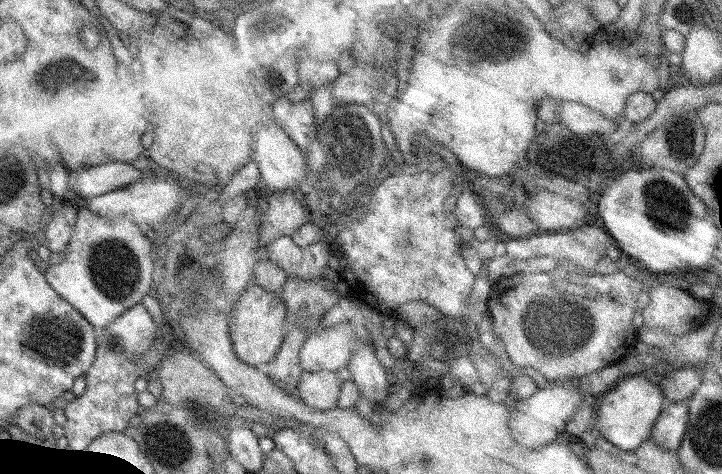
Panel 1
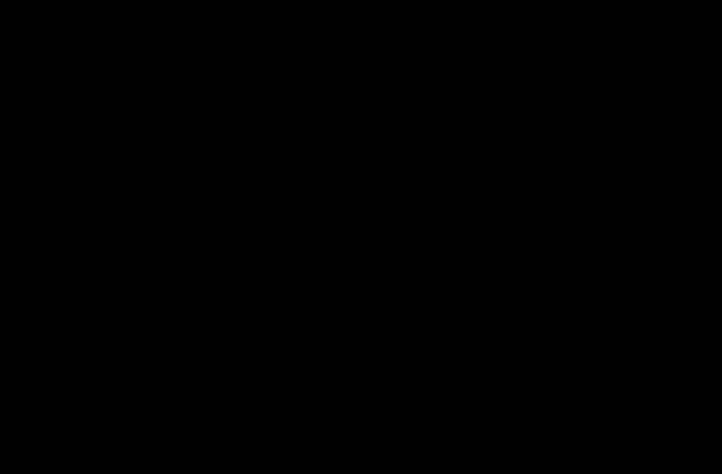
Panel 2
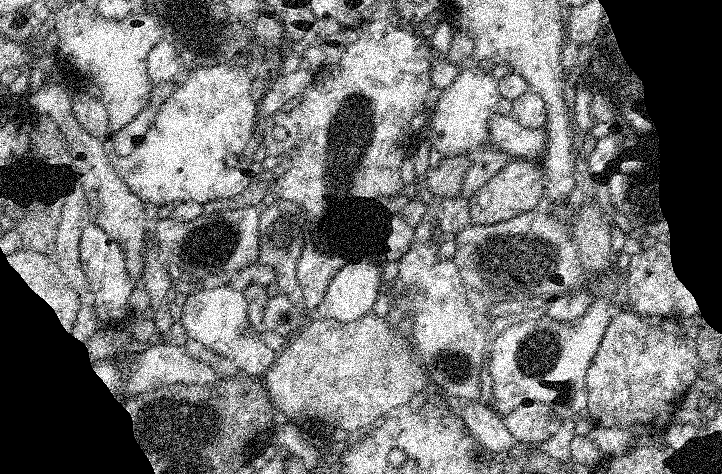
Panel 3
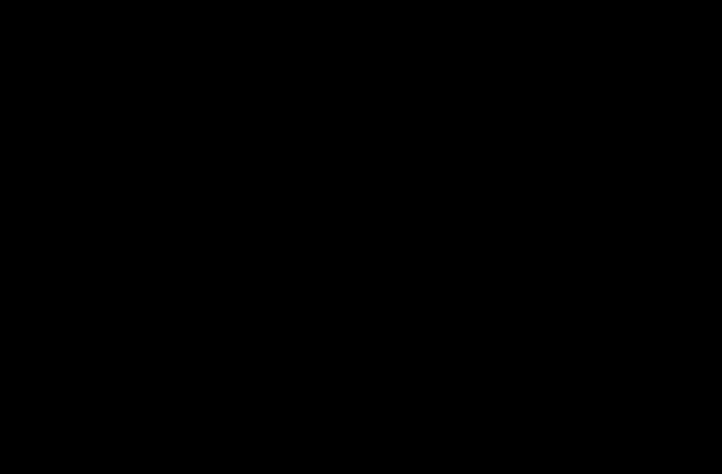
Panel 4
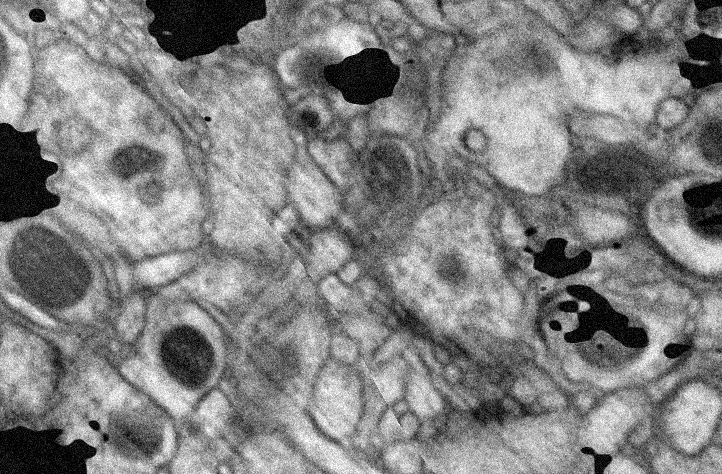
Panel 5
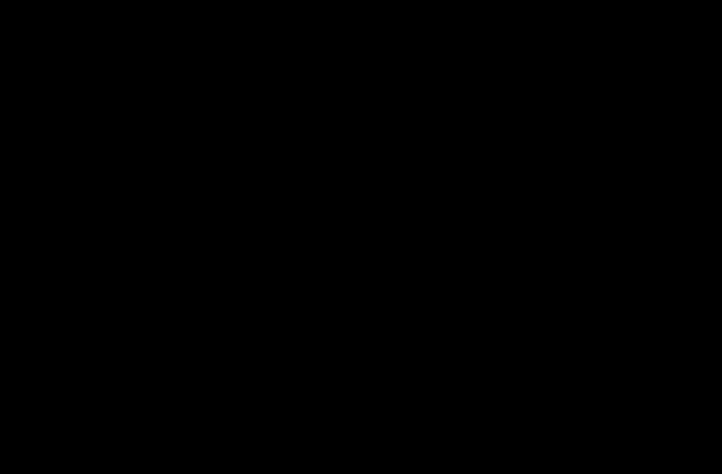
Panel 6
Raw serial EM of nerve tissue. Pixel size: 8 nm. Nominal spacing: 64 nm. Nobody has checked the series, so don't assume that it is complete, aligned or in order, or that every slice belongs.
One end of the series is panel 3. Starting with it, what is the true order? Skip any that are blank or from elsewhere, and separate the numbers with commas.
3, 5, 1

